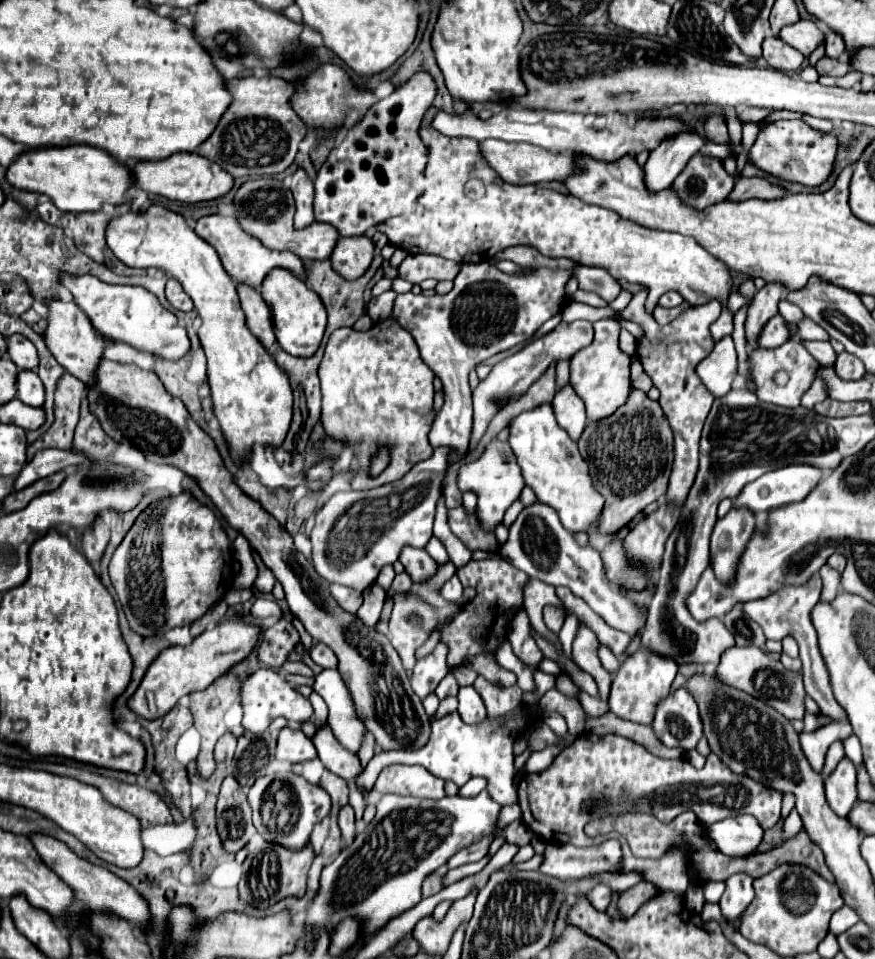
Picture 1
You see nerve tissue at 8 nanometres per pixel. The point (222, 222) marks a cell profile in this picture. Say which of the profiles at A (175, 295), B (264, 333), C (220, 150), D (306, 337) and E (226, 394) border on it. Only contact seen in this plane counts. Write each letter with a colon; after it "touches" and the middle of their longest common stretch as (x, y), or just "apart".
A: apart
B: touches (248, 284)
C: apart
D: touches (285, 268)
E: touches (217, 255)

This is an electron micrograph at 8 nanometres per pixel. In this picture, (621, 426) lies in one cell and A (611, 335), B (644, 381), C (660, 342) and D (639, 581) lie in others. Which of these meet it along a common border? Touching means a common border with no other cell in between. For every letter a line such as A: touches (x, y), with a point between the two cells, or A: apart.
A: touches (615, 409)
B: touches (640, 389)
C: touches (673, 444)
D: touches (603, 534)

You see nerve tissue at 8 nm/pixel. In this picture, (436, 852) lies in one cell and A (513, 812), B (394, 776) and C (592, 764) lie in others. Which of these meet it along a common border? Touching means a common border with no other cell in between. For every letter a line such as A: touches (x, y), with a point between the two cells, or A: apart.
A: touches (506, 824)
B: touches (414, 796)
C: touches (527, 826)

